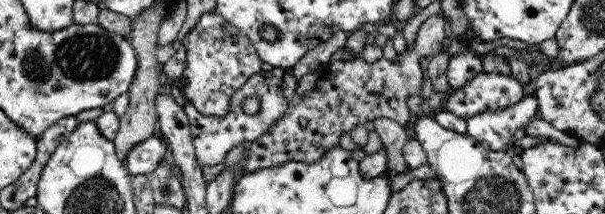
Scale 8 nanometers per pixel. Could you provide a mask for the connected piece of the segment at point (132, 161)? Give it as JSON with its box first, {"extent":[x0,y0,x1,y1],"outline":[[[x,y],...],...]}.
{"extent":[124,135,168,176],"outline":[[[153,135],[129,148],[125,154],[124,162],[133,176],[137,174],[149,175],[154,167],[157,167],[158,161],[165,158],[168,148],[164,139]]]}

